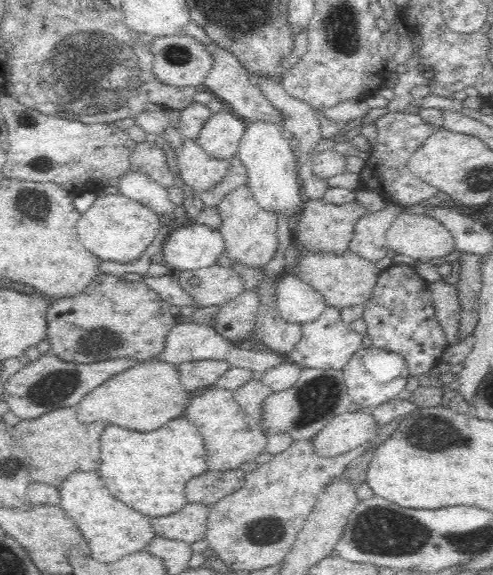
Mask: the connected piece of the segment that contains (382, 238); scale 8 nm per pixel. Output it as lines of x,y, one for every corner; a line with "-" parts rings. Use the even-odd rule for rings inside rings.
389,202
383,210
363,215
355,225
348,250
369,262
385,265
390,250
387,245
387,230
403,210
403,205

